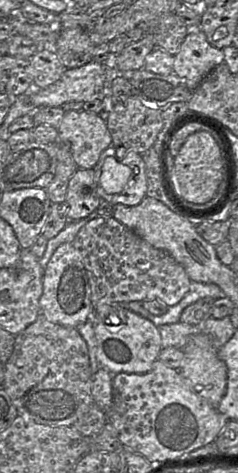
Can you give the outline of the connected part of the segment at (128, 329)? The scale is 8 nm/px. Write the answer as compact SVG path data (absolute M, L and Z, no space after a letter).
M118 308L113 312L119 316L115 322L112 322L116 325L108 325L95 318L96 357L101 368L105 368L111 374L150 372L162 349L158 327L128 309Z

